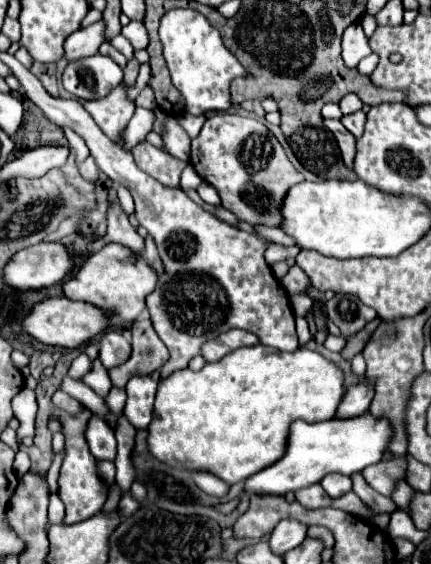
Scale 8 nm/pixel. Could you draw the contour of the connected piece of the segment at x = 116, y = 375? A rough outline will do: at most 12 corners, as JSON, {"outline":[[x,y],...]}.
{"outline":[[150,319],[132,325],[132,357],[108,369],[114,387],[150,375],[168,349]]}

